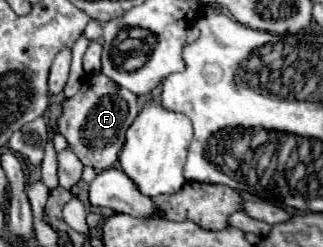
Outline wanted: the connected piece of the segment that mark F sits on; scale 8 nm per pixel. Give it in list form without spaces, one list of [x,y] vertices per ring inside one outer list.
[[[105,74],[85,76],[81,88],[75,96],[65,98],[61,104],[61,116],[57,120],[57,132],[65,136],[69,150],[85,164],[93,166],[97,172],[109,170],[125,144],[125,132],[139,114],[137,96],[127,88],[117,86]]]

